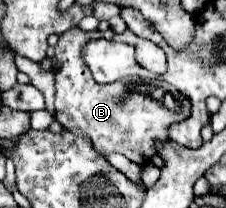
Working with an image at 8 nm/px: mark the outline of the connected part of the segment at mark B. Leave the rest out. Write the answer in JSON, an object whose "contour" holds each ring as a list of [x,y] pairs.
{"contour":[[[71,28],[59,36],[59,42],[55,46],[55,58],[63,62],[61,70],[55,72],[57,82],[57,94],[55,94],[55,120],[69,128],[71,132],[87,136],[95,150],[101,156],[109,154],[123,154],[131,162],[143,166],[147,160],[157,156],[159,142],[169,140],[169,126],[179,124],[191,116],[191,102],[179,94],[175,96],[181,104],[181,110],[169,110],[163,106],[161,100],[153,100],[151,96],[143,96],[141,100],[133,100],[135,96],[123,94],[125,84],[97,84],[83,62],[83,46],[89,40],[106,39],[113,40],[115,33],[109,29],[83,32],[79,28]]]}

